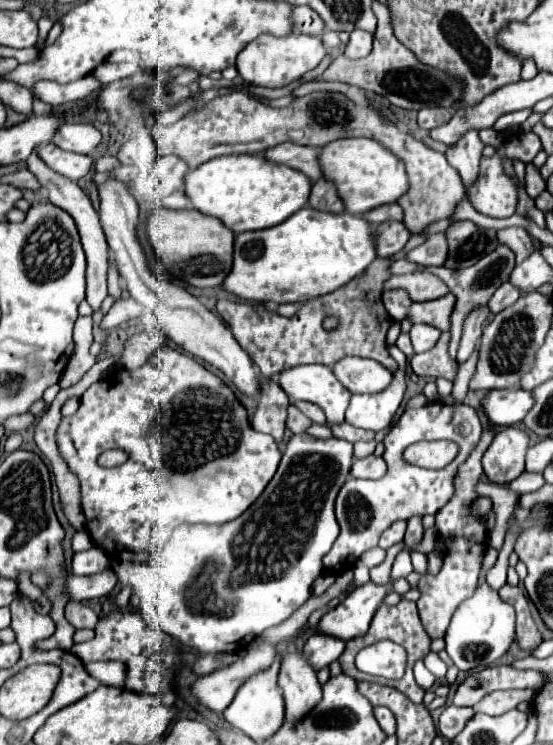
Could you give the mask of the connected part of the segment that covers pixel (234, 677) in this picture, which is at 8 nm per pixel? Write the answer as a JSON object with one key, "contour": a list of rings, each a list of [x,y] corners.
{"contour":[[[269,644],[257,646],[243,658],[239,658],[235,664],[197,678],[195,684],[191,686],[191,694],[199,704],[221,714],[227,708],[227,704],[231,704],[239,684],[243,684],[247,676],[267,668],[267,664],[271,664],[271,658],[273,658],[273,646]]]}

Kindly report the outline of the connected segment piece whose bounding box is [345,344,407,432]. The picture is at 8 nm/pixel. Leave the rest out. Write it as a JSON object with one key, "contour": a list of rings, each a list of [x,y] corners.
{"contour":[[[387,344],[387,349],[389,354],[395,357],[399,366],[399,370],[393,374],[391,386],[379,394],[353,394],[345,414],[345,420],[349,424],[355,424],[357,428],[371,430],[371,432],[381,432],[391,426],[393,416],[405,392],[403,374],[405,374],[407,358],[396,345]]]}

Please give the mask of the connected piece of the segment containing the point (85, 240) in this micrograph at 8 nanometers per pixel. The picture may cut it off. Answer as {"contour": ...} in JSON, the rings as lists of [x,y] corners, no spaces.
{"contour":[[[33,152],[33,156],[27,158],[27,164],[29,164],[29,170],[39,178],[39,182],[43,184],[43,188],[47,190],[47,198],[51,204],[55,204],[57,208],[65,210],[73,220],[75,220],[75,226],[79,230],[79,236],[81,236],[81,244],[83,244],[83,250],[85,250],[85,256],[87,256],[87,302],[91,304],[91,308],[97,312],[101,302],[105,300],[107,296],[107,252],[109,252],[109,246],[107,246],[107,240],[105,240],[105,234],[99,226],[99,214],[93,210],[91,206],[91,200],[87,198],[85,192],[81,192],[81,188],[71,182],[69,178],[57,174],[57,172],[51,172]]]}

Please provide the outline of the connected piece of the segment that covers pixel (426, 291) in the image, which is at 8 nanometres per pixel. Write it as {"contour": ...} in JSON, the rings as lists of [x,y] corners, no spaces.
{"contour":[[[417,270],[413,274],[405,274],[405,276],[391,276],[385,282],[383,292],[397,290],[397,288],[405,290],[413,302],[435,300],[449,292],[449,288],[443,284],[443,280],[439,280],[435,274],[431,274],[427,270]]]}

